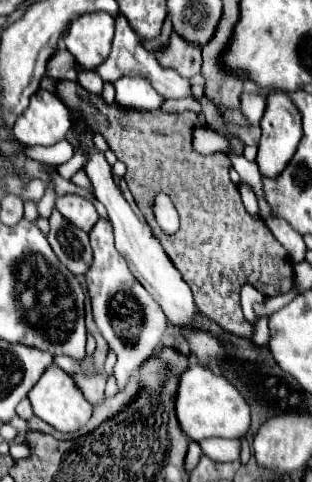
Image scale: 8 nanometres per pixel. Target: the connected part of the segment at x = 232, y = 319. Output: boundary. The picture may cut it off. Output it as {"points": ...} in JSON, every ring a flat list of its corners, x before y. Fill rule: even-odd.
{"points":[[59,81,55,95,67,105,73,119,83,119,93,133,101,133,109,149,127,165,127,187,147,219,151,233,157,235,163,249,179,267,183,281,191,287,197,309,217,321,219,327,235,327,235,335,251,337,251,325,233,309,239,309,239,291,245,283,253,283,265,295,283,295,293,285,293,265,287,259,285,247,273,237,265,223,255,221,243,207,235,183,229,179,229,157,223,153,199,155,193,151,193,125,197,115,191,111,131,111,125,117,133,119,133,127,119,127,123,109,105,105,101,97,79,87,77,81],[155,193,167,193,181,215,181,229,175,235,165,235,153,221,151,199]]}

